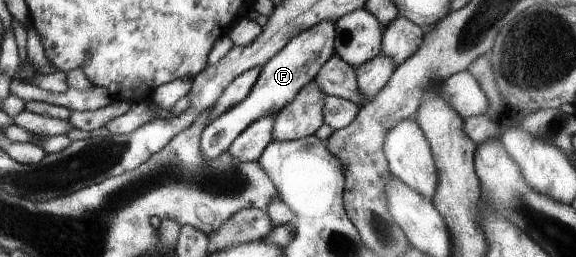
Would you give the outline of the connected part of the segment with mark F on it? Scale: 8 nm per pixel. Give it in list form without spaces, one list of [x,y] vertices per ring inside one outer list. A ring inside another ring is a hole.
[[[321,19],[313,27],[309,26],[299,35],[292,37],[264,66],[257,83],[253,85],[251,93],[233,105],[229,111],[221,113],[209,122],[201,132],[201,157],[205,163],[213,161],[217,155],[227,151],[233,140],[253,121],[263,115],[273,115],[281,111],[295,99],[295,95],[306,87],[319,73],[319,68],[327,59],[335,55],[335,21]]]

